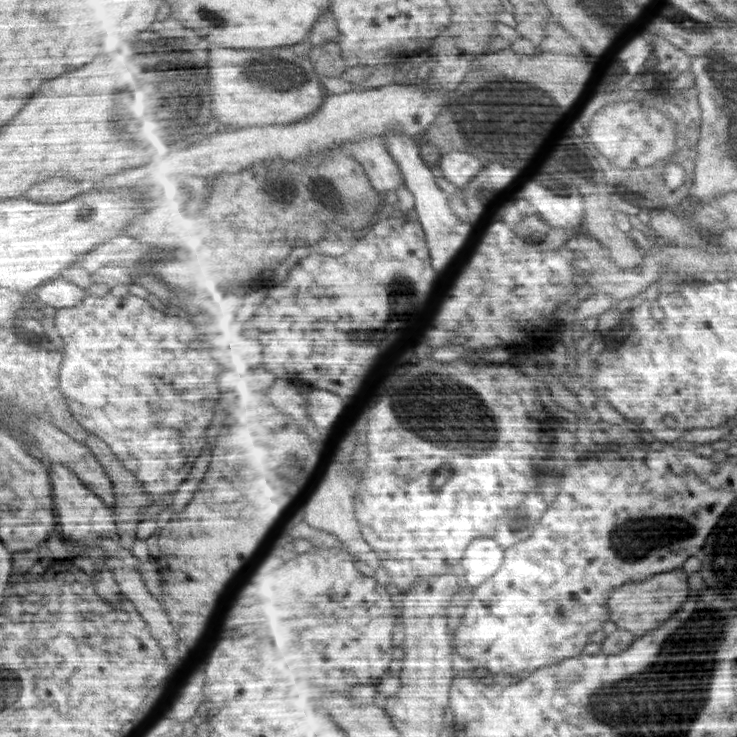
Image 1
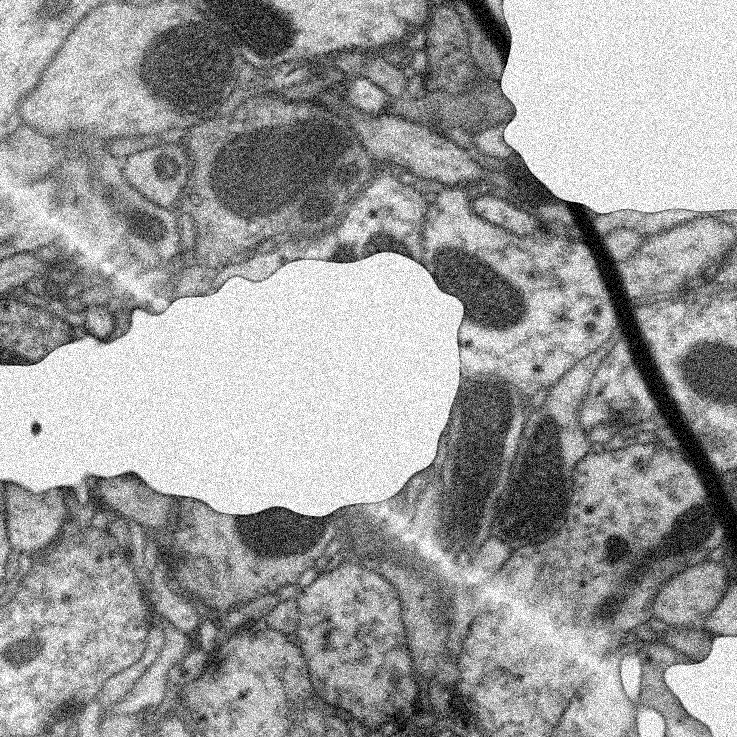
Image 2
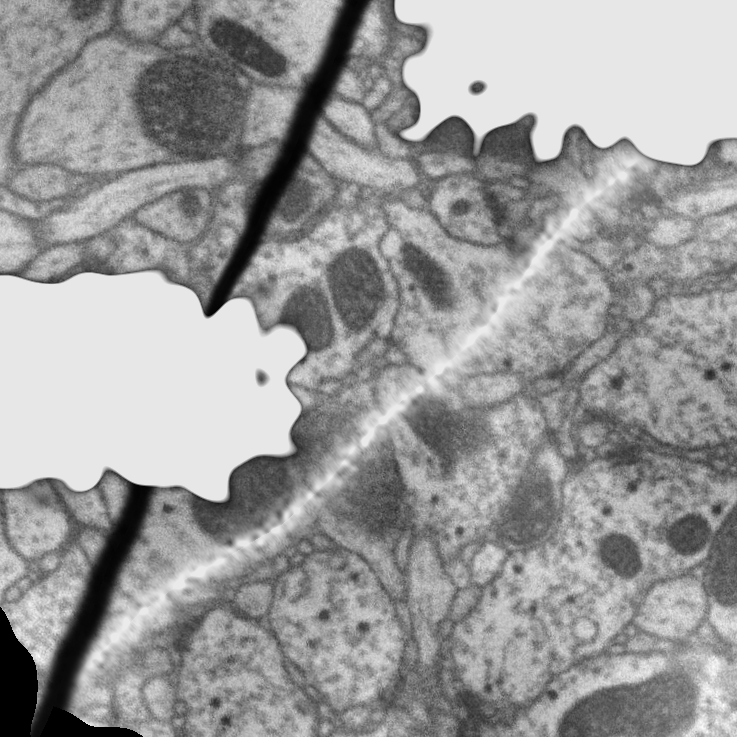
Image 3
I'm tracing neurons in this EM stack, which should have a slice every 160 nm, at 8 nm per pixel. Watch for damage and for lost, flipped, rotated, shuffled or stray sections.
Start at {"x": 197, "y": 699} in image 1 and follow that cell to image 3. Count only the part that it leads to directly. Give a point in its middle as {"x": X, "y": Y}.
{"x": 159, "y": 696}

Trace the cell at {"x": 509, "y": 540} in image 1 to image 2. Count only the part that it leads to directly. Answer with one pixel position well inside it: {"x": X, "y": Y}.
{"x": 534, "y": 505}

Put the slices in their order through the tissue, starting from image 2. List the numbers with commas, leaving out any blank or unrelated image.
2, 3, 1

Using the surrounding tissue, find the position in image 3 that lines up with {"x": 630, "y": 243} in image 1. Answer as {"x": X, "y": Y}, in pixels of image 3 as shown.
{"x": 650, "y": 258}

